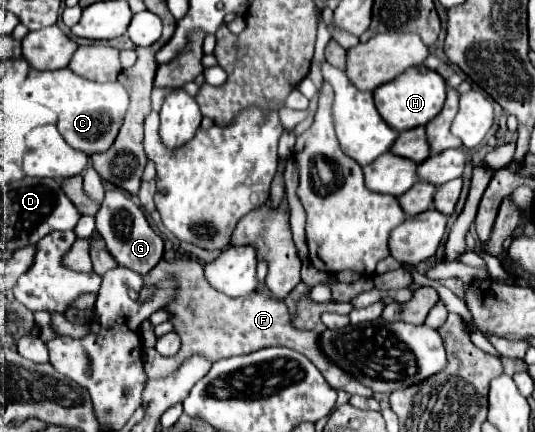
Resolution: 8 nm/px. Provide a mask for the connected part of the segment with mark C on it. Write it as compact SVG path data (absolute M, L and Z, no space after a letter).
M31 69L21 85L21 93L31 101L37 101L55 111L59 117L57 129L63 135L63 139L69 141L71 147L81 149L87 155L103 153L113 145L129 105L129 95L117 81L95 83L75 75L71 69L59 69L59 71Z

